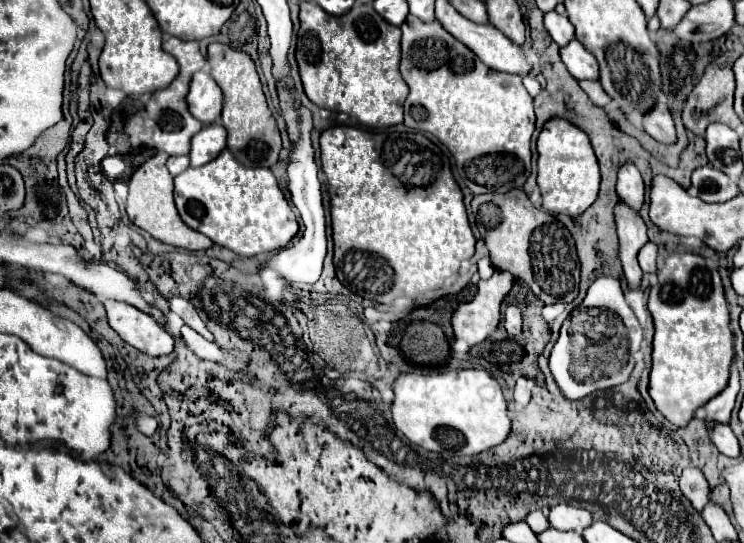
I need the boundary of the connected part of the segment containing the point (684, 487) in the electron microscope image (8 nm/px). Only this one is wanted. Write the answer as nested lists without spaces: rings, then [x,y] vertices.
[[[687,467],[681,475],[681,493],[691,501],[691,505],[701,513],[703,507],[709,503],[709,485],[703,473],[695,467]]]

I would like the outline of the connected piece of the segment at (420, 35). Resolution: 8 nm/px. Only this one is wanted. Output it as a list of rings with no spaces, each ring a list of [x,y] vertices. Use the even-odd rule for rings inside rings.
[[[409,15],[401,29],[401,75],[411,89],[405,101],[405,125],[413,131],[435,135],[451,151],[459,175],[473,195],[507,193],[511,187],[521,187],[531,173],[531,135],[535,131],[533,99],[523,87],[521,77],[485,67],[485,63],[447,33],[437,19],[427,23]]]

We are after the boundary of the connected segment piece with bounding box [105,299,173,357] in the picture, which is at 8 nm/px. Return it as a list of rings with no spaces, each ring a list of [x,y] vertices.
[[[105,301],[105,311],[109,325],[119,333],[119,337],[131,347],[151,355],[169,355],[173,351],[173,337],[147,313],[141,309],[123,303],[123,301]]]

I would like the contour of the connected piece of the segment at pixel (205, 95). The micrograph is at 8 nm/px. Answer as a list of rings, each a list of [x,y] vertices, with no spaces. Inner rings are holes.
[[[197,71],[191,81],[187,95],[189,113],[199,119],[203,125],[209,125],[219,119],[223,109],[223,93],[219,85],[205,71]]]

